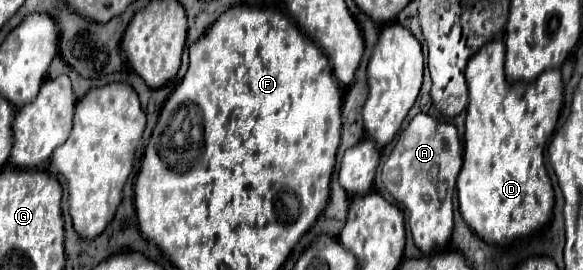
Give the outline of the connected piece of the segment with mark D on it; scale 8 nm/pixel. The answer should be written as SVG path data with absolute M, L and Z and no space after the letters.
M494 40L476 52L468 62L466 82L470 90L470 102L466 108L464 164L458 176L458 200L462 218L486 244L498 246L510 246L514 240L542 230L542 226L552 220L554 190L544 166L544 148L554 134L564 102L562 74L558 68L546 70L532 84L508 84L504 76L504 54L504 44Z

